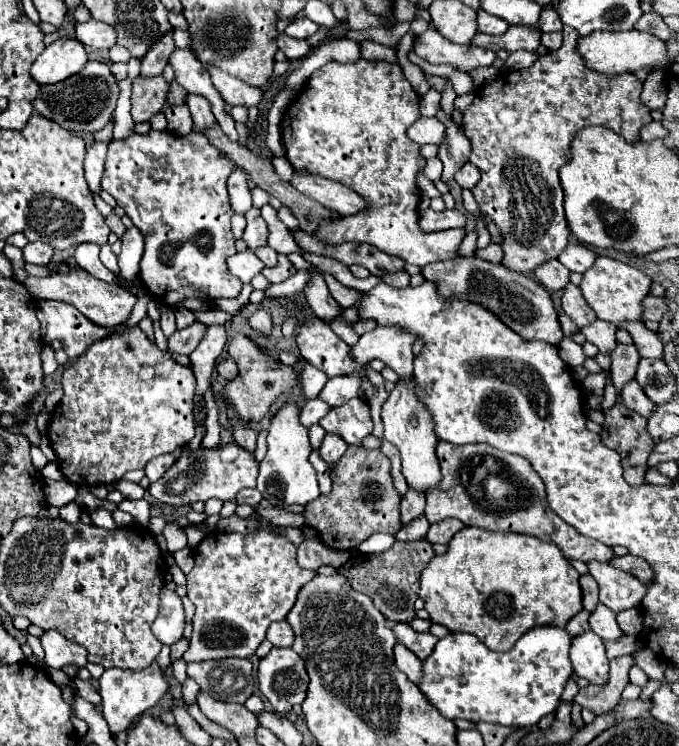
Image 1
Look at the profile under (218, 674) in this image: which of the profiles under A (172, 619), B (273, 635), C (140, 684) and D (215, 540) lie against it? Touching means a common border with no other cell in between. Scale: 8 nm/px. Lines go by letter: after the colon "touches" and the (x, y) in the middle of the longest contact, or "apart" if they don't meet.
A: apart
B: apart
C: apart
D: touches (218, 659)

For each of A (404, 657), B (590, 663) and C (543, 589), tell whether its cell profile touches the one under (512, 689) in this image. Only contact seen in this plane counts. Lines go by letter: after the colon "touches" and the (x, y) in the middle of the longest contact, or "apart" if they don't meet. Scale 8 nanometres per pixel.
A: touches (419, 672)
B: touches (569, 657)
C: touches (513, 644)

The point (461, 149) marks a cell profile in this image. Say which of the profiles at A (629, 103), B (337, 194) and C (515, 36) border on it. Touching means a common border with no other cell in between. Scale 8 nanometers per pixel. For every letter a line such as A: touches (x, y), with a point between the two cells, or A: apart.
A: touches (470, 145)
B: apart
C: apart

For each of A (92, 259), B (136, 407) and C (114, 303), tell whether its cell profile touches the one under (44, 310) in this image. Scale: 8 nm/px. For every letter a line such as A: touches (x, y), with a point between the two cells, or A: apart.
A: apart
B: touches (90, 345)
C: touches (86, 317)

